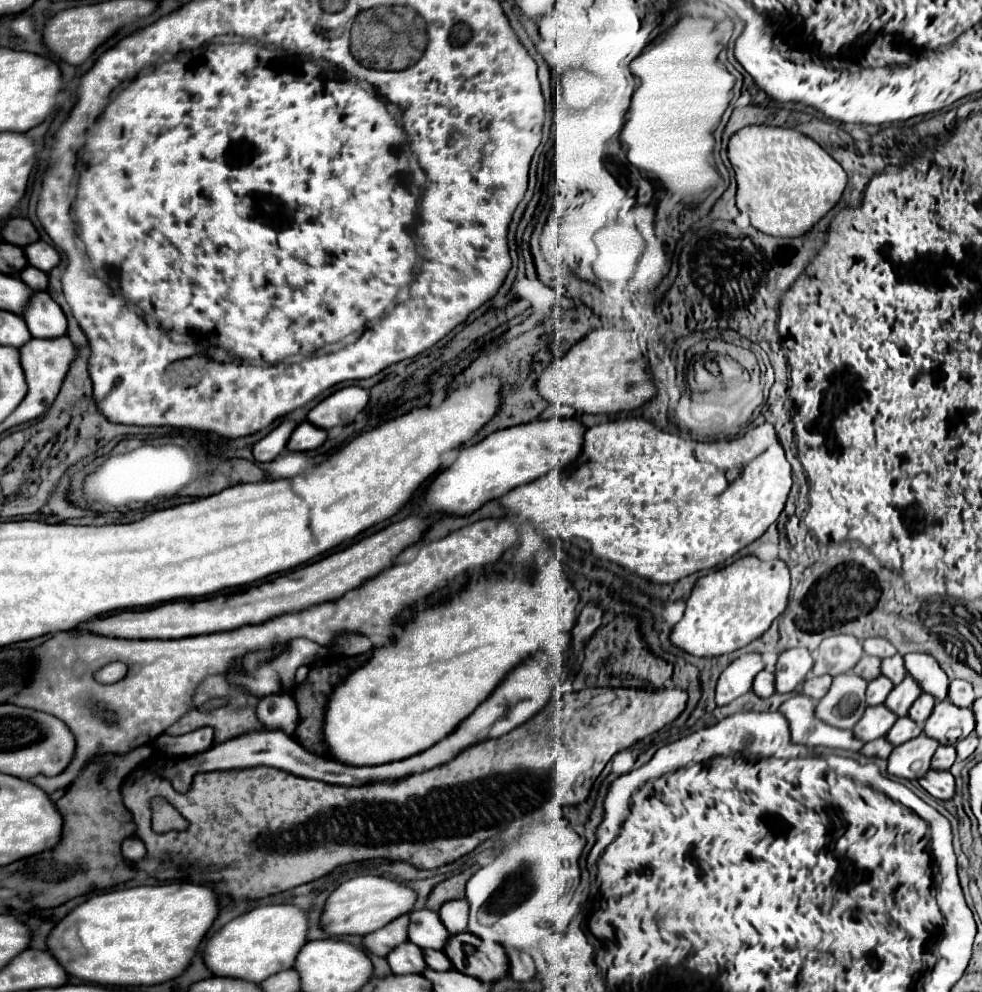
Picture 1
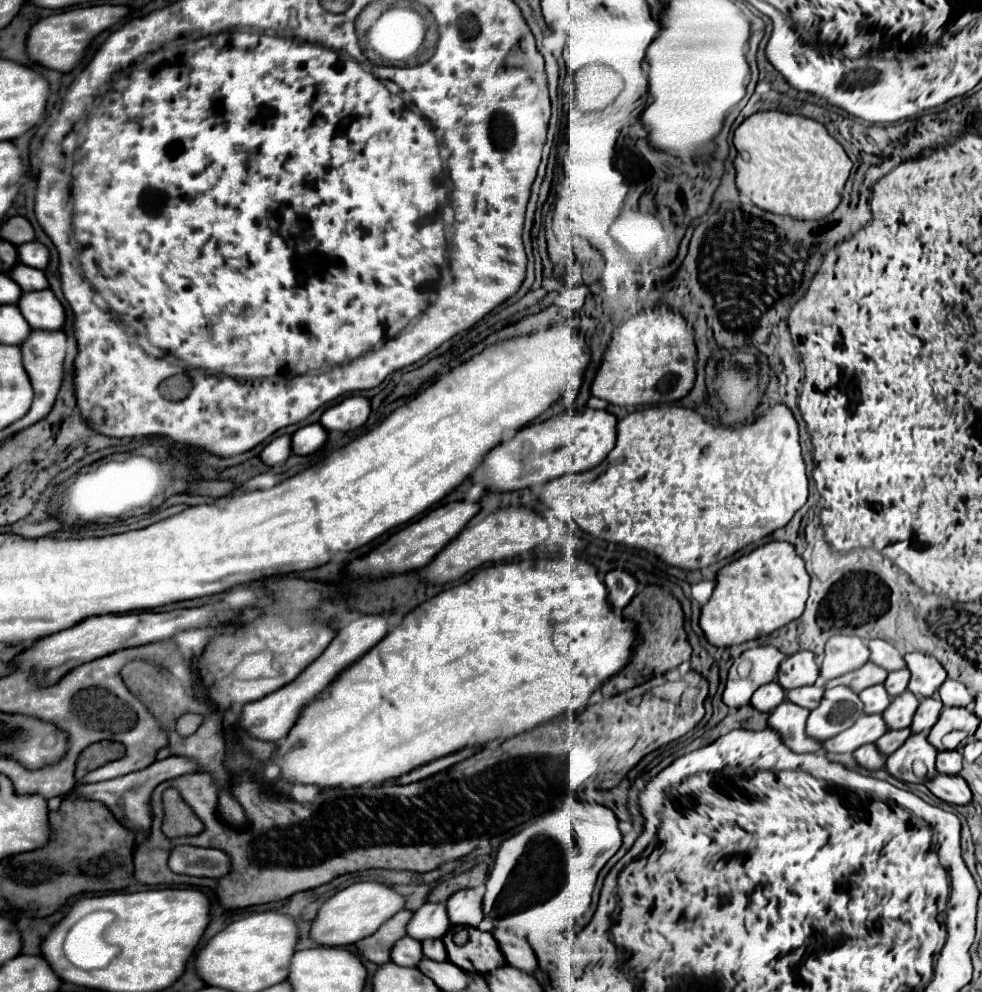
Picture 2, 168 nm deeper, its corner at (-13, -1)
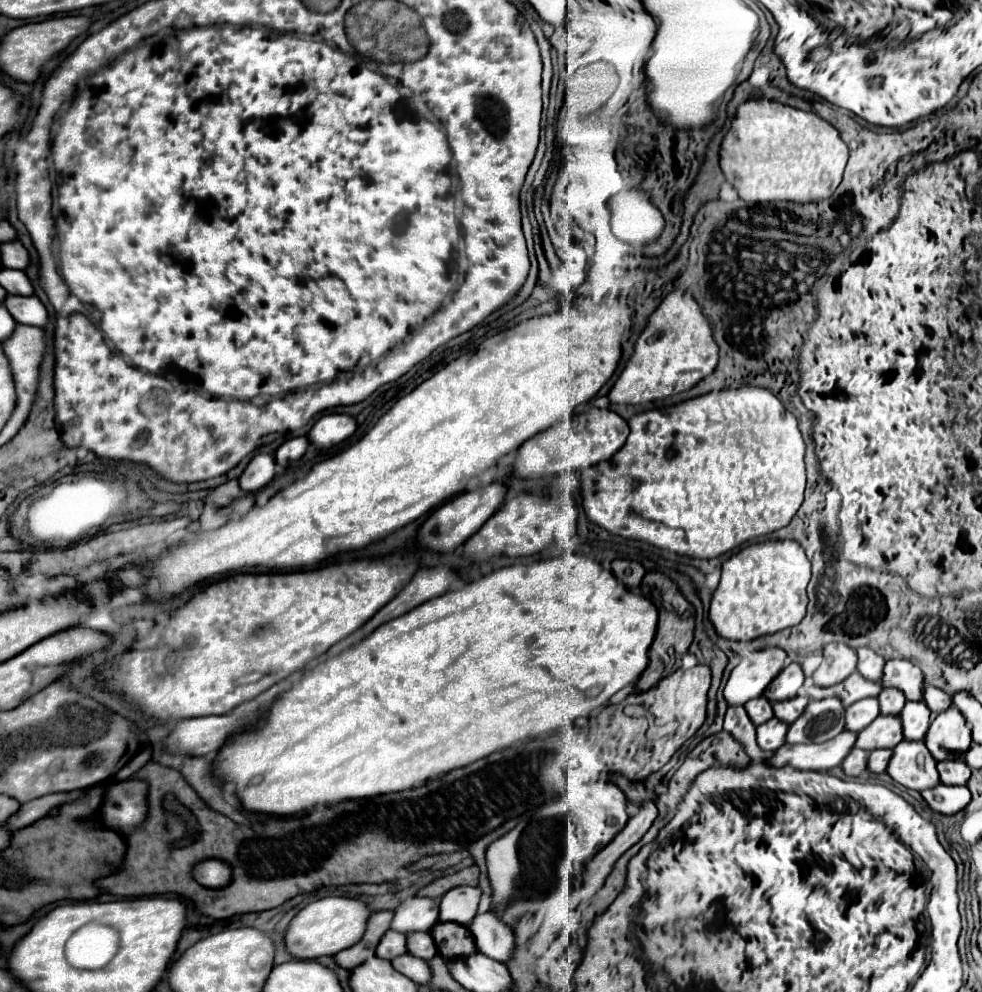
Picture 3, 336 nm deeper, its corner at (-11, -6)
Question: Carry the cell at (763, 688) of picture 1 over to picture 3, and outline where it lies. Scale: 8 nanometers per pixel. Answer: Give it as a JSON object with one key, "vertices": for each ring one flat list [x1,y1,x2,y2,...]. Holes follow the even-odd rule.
{"vertices":[[762,695,762,697,758,697,758,699,750,699,750,703,746,703,746,705,744,705,744,709,748,711,748,715,750,715,750,719,752,719,752,723,754,723,754,725,766,723,768,719,772,719,772,717,774,717,772,705,770,705,770,701,768,701,764,695]]}

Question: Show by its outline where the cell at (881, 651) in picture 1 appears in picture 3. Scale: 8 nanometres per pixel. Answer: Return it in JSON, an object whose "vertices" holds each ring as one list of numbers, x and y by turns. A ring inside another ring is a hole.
{"vertices":[[860,647,856,651,858,651,858,671,862,675,866,675,866,679,880,681,886,659,882,655,878,655,876,651,872,651,870,647]]}

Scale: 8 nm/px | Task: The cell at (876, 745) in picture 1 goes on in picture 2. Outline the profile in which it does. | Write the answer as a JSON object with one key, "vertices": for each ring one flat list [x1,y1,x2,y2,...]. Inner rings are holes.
{"vertices":[[864,744,854,752,854,758,858,762,858,766,866,768,866,770,878,770,882,768,884,756,878,752,878,748,874,744]]}

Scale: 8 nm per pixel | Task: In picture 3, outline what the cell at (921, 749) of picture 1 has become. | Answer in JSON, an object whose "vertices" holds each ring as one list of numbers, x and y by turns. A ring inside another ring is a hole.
{"vertices":[[904,739,898,743,886,771,896,783,914,791,924,791,940,785,936,759,930,755,924,741]]}

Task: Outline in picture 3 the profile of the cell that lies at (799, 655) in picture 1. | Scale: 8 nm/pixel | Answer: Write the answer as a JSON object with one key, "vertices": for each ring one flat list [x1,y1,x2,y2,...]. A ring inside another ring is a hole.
{"vertices":[[790,663,788,667,784,667,774,683,770,683,770,687,766,687,764,697,774,701,784,701,784,699,792,699,798,695,798,689,804,685,804,671,798,663]]}

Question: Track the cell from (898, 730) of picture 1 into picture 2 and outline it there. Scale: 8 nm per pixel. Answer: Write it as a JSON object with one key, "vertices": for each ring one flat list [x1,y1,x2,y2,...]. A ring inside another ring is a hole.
{"vertices":[[904,728,904,730,892,730,892,732,886,732,880,740,876,740,876,748,880,750,880,754,890,756,892,752,896,752,896,750,904,744,904,740,906,740,910,734,912,734,912,732,910,732,908,728]]}

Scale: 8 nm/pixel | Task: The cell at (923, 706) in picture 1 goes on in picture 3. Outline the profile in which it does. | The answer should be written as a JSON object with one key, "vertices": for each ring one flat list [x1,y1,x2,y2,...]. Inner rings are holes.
{"vertices":[[908,701,900,713,902,719,902,727,904,727,904,739,910,741,920,741,924,739,928,727,930,727,930,709,926,707,926,703,916,703,916,701]]}

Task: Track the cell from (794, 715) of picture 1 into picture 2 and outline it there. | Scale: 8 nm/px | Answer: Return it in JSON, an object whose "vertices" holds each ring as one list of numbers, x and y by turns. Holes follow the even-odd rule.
{"vertices":[[784,700,770,712,768,728,774,728,780,734,780,740,794,752,818,752,820,742,804,734,808,714,808,710]]}

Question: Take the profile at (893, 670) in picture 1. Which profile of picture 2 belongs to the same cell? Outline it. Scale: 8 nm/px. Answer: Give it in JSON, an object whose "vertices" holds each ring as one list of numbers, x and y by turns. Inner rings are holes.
{"vertices":[[906,668,888,674,888,678,886,678,886,682,884,682,884,688,886,688,888,696,890,696,890,698,896,698,898,694,902,694,902,692,908,688,908,678,910,678,910,674,908,674]]}

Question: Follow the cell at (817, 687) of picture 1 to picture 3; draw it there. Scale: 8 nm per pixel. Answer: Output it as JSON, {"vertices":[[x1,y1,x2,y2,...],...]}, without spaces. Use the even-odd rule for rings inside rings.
{"vertices":[[798,695,794,699,772,703,772,709,774,709,774,715,778,719,782,719,784,723,794,723,804,713,806,705,808,705,808,697,806,695]]}

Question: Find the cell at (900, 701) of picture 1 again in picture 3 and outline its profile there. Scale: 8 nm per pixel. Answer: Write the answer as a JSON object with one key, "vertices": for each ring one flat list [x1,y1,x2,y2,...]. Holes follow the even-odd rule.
{"vertices":[[880,715,870,723,870,727,862,729,856,739,856,747,874,751,874,749,894,749,900,741,904,739,902,735,902,721,898,715]]}

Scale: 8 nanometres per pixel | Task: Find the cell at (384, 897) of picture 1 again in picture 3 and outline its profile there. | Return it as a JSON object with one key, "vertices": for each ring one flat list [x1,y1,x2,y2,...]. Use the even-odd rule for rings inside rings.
{"vertices":[[324,897,324,899,318,899,310,905,306,905,290,923,290,927,286,929,286,947,288,951,296,957,296,959,318,959,322,955,336,955,338,951,342,949,348,949,352,945,356,945,362,935,366,933,366,927,368,927,368,919,372,917,372,909,370,905,366,905,364,901,360,899,352,899,352,897]]}

